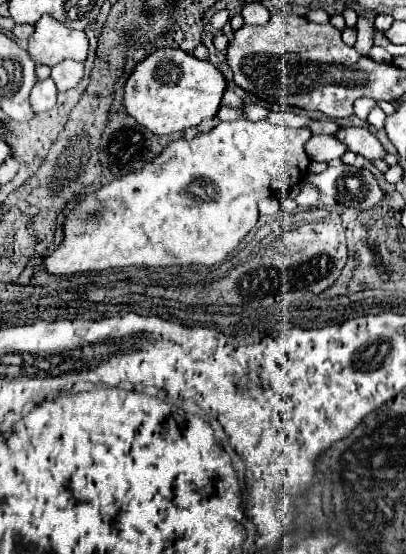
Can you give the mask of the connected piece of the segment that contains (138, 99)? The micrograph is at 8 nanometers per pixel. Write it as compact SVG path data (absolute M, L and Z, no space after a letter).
M160 48L134 68L126 82L124 104L128 114L150 132L174 134L214 118L220 110L224 90L226 78L212 62L198 60L180 48Z

